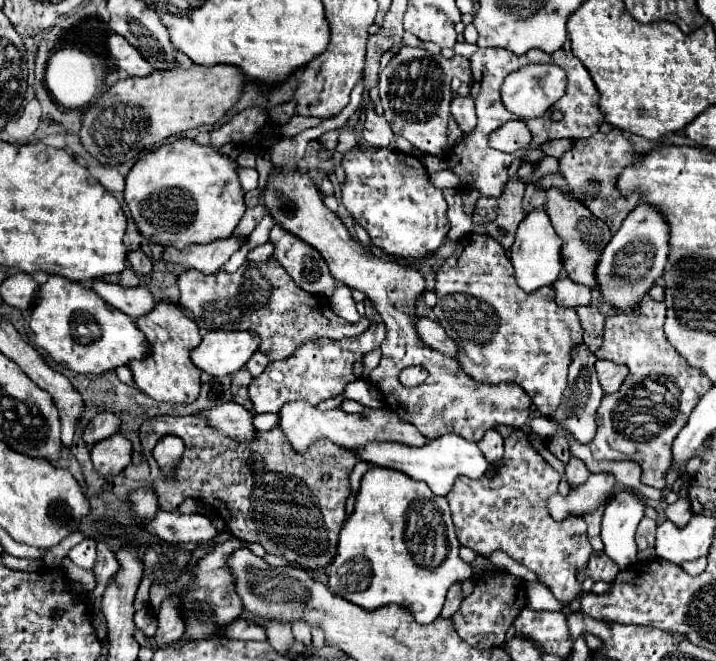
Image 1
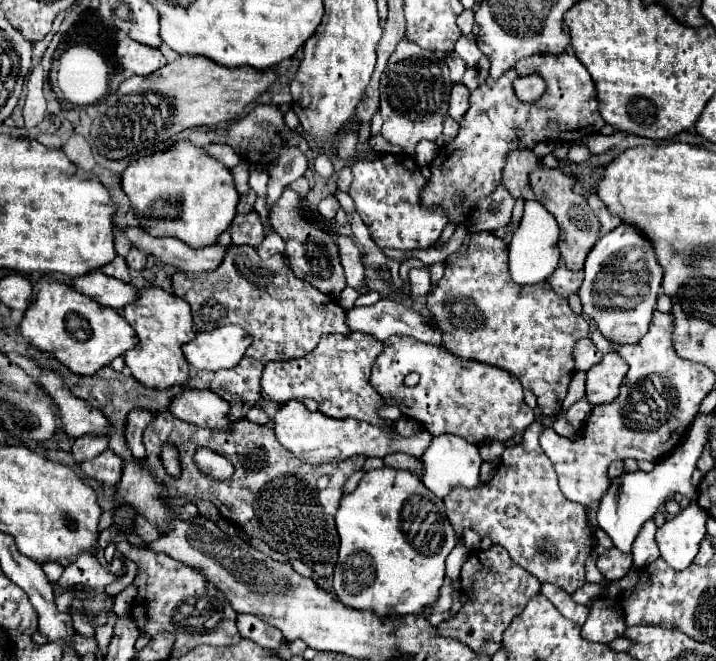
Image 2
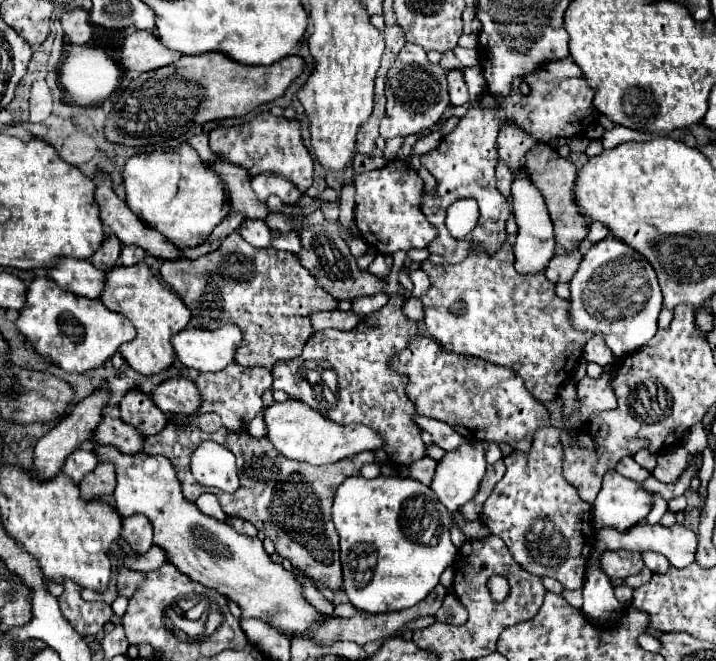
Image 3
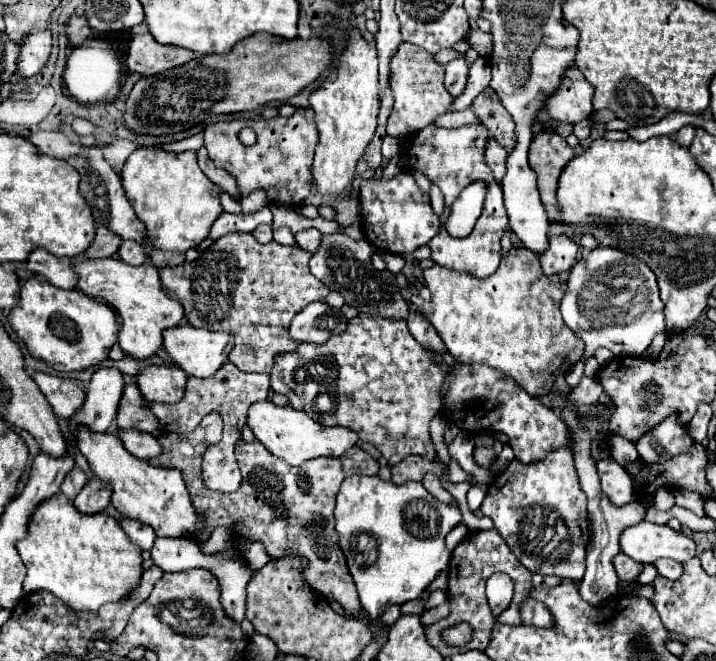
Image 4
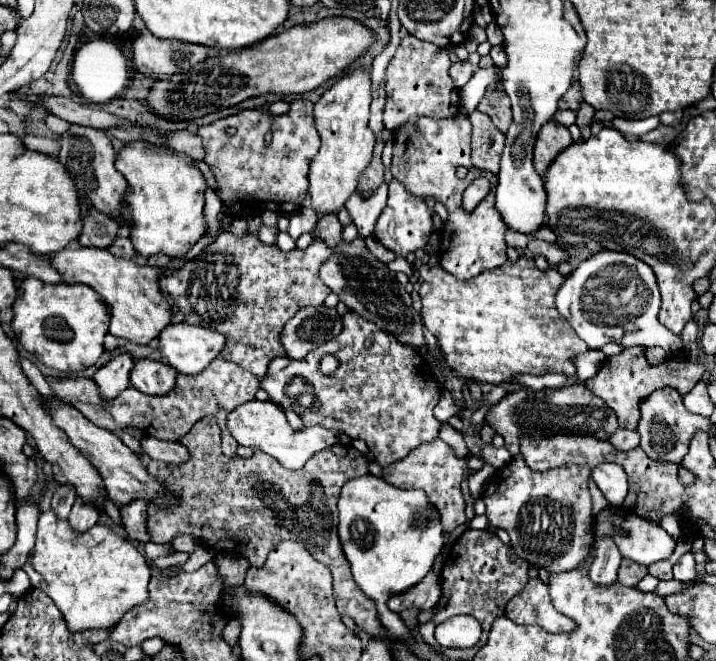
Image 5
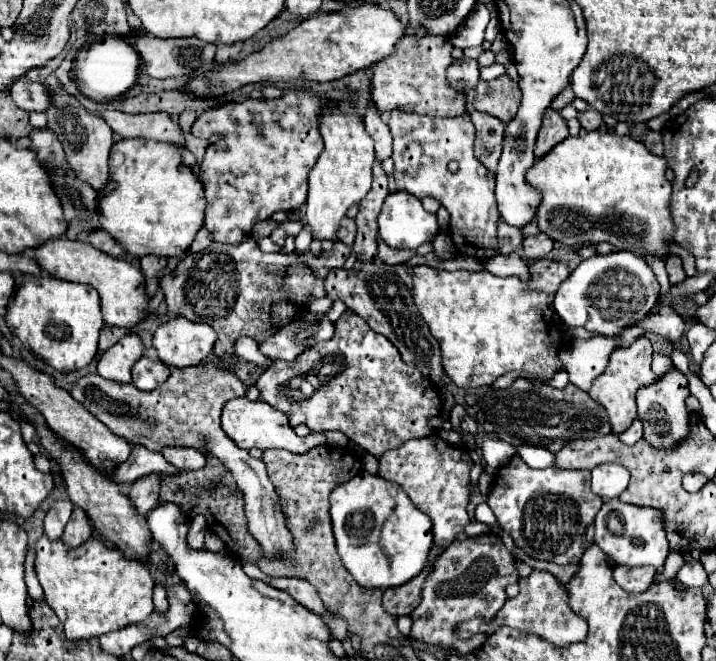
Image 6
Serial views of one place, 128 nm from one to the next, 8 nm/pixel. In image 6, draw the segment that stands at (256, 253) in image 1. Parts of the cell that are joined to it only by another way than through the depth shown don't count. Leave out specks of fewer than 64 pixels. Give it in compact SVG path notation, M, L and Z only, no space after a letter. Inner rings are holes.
M346 218L344 224L340 226L340 240L346 246L352 246L354 238L356 238L356 220L354 218Z

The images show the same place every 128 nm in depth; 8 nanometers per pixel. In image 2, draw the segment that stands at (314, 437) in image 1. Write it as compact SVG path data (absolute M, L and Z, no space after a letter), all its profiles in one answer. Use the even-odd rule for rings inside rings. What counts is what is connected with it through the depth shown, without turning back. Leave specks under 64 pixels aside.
M300 400L286 402L284 406L278 408L278 412L274 416L274 432L276 432L278 442L306 464L328 464L328 462L346 460L356 454L384 458L386 454L404 452L404 454L420 458L432 442L432 436L428 432L422 432L422 434L410 436L410 438L402 438L398 434L388 436L382 430L378 430L376 426L364 424L358 420L328 418L328 416L322 416L320 412L310 412Z

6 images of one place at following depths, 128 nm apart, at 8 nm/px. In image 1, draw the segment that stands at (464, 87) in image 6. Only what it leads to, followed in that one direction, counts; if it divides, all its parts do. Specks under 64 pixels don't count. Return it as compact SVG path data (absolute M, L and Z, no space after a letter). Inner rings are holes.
M454 96L454 100L452 100L452 116L458 122L462 132L470 132L476 126L474 100L470 96Z

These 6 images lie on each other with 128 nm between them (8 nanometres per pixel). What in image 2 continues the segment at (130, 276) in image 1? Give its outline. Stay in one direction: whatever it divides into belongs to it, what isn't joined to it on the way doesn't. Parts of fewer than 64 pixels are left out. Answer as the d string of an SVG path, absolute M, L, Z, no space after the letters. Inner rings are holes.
M116 256L112 262L104 264L100 270L102 270L104 274L108 274L108 276L114 276L114 278L122 280L122 282L130 282L128 266L126 266L126 262L124 262L124 258L122 258L122 256Z

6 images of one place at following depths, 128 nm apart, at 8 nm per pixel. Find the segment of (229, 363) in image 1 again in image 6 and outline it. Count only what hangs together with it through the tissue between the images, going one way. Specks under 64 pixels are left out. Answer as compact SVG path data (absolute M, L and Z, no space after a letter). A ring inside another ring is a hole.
M176 316L166 324L160 324L154 332L154 348L158 358L176 368L198 366L212 354L216 332L208 324L192 322L184 316Z

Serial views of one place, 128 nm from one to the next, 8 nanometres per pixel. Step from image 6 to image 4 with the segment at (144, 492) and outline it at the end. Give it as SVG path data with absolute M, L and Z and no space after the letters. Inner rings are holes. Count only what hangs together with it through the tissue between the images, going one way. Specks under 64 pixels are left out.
M122 518L120 526L126 532L126 536L130 538L130 542L140 546L142 550L150 550L152 548L156 534L154 534L154 528L150 524L144 524L144 522L132 520L132 518Z

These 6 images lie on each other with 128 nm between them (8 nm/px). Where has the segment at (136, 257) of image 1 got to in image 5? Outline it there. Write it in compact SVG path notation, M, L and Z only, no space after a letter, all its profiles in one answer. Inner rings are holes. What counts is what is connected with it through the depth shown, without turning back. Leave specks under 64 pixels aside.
M124 234L116 236L116 240L112 242L112 246L108 246L108 250L110 250L116 258L132 258L132 256L136 254L132 242L130 242L128 236L124 236Z

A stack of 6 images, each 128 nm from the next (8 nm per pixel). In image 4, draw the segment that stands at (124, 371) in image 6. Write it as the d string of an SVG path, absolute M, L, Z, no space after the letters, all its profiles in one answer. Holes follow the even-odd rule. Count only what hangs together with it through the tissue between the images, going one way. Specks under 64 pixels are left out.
M98 368L88 382L84 406L70 418L72 434L78 424L86 424L94 432L108 432L116 418L124 384L124 374L118 368Z

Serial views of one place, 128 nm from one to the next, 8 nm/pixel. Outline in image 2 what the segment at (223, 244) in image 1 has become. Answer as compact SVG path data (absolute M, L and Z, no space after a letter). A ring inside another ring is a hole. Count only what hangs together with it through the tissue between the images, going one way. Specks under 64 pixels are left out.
M124 228L124 236L134 248L140 248L146 254L152 254L164 264L176 266L186 272L204 272L212 270L220 264L220 258L224 258L224 246L208 246L194 250L186 244L182 244L176 238L156 238L148 236L142 228Z

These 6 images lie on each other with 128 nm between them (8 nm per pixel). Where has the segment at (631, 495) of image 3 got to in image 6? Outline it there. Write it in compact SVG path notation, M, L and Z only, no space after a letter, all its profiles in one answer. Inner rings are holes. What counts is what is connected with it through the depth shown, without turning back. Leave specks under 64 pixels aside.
M600 464L592 468L592 492L608 498L618 498L628 486L628 470L620 464Z

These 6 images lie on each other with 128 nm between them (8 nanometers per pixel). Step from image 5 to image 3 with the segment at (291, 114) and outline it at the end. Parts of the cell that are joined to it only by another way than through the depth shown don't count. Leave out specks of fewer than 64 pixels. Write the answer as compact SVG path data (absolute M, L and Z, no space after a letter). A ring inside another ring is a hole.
M270 112L258 114L252 122L246 122L242 126L224 128L218 126L210 132L210 148L220 160L242 166L252 176L258 176L260 172L274 172L282 174L286 180L290 180L302 194L312 186L312 172L314 172L314 160L304 144L302 138L302 126L298 120L288 118L276 118Z

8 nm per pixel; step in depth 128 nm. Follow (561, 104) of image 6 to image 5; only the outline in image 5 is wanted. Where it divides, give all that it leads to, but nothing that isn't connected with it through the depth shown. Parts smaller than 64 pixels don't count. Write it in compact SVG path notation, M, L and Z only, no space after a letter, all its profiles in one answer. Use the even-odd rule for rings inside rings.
M586 102L580 104L577 116L577 126L580 128L582 140L588 140L591 136L591 127L589 124L592 122L595 113L596 111L593 110L592 106Z

